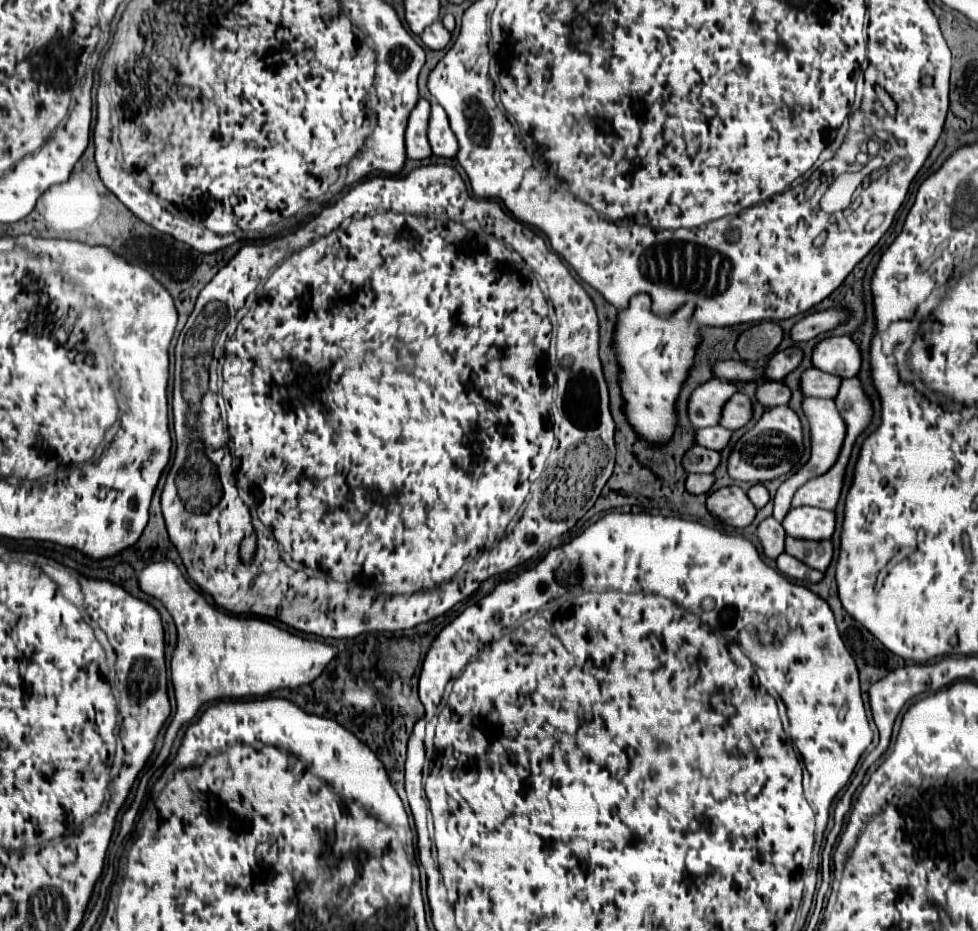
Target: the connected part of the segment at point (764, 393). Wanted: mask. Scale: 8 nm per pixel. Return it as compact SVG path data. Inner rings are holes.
M762 382L762 384L758 384L758 390L756 390L756 398L766 408L788 404L790 396L792 396L792 392L788 386L784 386L784 382Z

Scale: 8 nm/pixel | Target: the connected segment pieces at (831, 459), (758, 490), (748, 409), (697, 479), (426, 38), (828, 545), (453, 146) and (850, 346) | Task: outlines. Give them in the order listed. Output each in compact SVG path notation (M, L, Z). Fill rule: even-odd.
M804 398L802 408L804 408L804 412L808 416L810 430L812 430L812 454L810 454L808 464L804 464L800 470L796 470L794 474L790 474L788 480L778 488L776 498L774 498L774 518L778 522L782 522L784 516L788 514L788 510L792 508L792 498L794 498L796 490L802 484L806 484L810 478L820 476L820 474L826 474L836 464L836 460L840 456L840 450L842 450L842 444L844 444L844 438L846 438L846 422L840 416L834 400L826 400L826 398Z
M754 484L748 490L748 498L754 502L756 508L764 508L768 504L768 500L770 500L770 492L762 484Z
M738 392L736 396L732 396L728 400L728 406L724 406L724 414L722 414L720 424L724 424L730 430L740 430L752 420L752 414L754 414L752 400L748 396L744 396L742 392Z
M690 474L688 482L686 482L686 488L692 494L706 494L706 492L710 492L714 480L716 478L712 474Z
M442 20L434 22L432 26L428 26L428 28L422 32L422 42L424 42L428 48L432 48L432 50L442 50L442 48L446 48L448 42L450 42L450 38L452 38L452 34L444 28Z
M786 538L786 552L814 570L826 572L834 556L834 544L830 540L812 542L812 540Z
M434 100L430 104L432 104L432 114L430 114L430 126L428 126L428 140L430 140L432 152L434 156L454 158L458 152L458 140L450 130L448 116Z
M832 336L822 340L814 352L812 362L816 368L836 374L840 378L854 378L860 372L862 356L856 342L850 336Z

